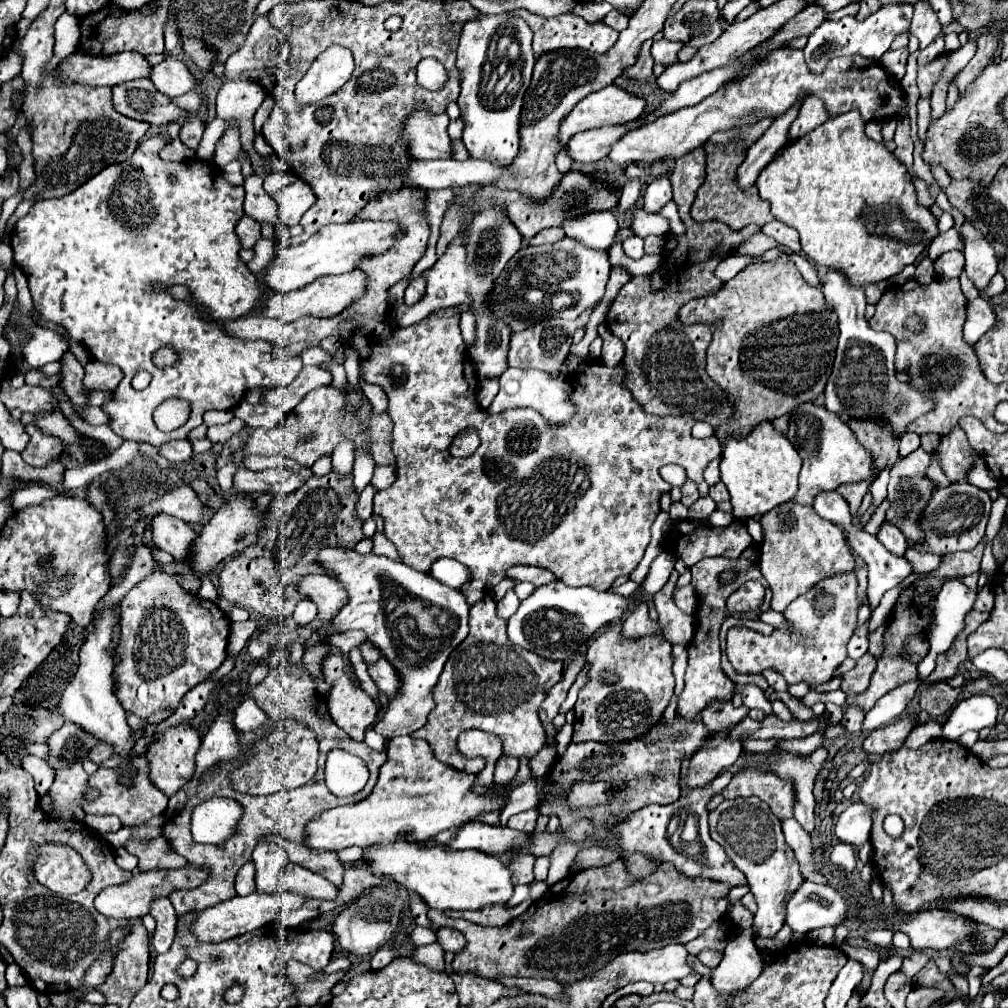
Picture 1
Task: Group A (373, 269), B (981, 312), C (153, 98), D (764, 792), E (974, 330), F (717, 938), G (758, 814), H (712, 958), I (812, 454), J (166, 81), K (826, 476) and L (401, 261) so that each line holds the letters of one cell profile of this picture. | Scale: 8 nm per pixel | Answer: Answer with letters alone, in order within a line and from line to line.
A L
B E
C
D
F
G
H
I K
J

